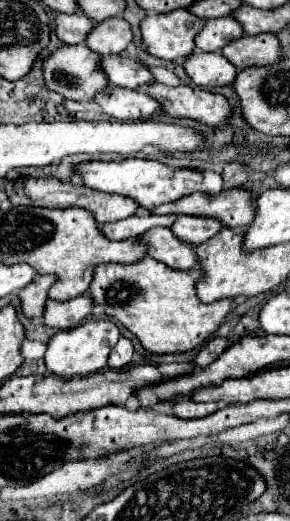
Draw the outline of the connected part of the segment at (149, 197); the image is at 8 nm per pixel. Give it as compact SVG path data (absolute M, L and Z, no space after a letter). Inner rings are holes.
M123 159L123 161L87 161L75 167L75 171L81 175L87 187L93 187L97 191L105 193L119 193L125 197L131 197L137 201L143 209L151 209L163 203L177 201L185 195L191 195L195 191L207 193L207 195L219 195L223 191L223 179L215 171L193 171L193 169L175 169L169 165L163 165L159 161L151 159Z

